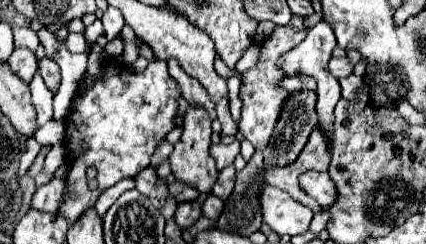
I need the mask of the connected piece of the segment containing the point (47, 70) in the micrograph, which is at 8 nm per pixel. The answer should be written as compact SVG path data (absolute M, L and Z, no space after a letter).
M45 57L45 59L41 61L41 75L43 75L43 81L45 81L47 89L49 89L51 93L57 93L59 83L61 83L61 71L59 71L59 65Z

